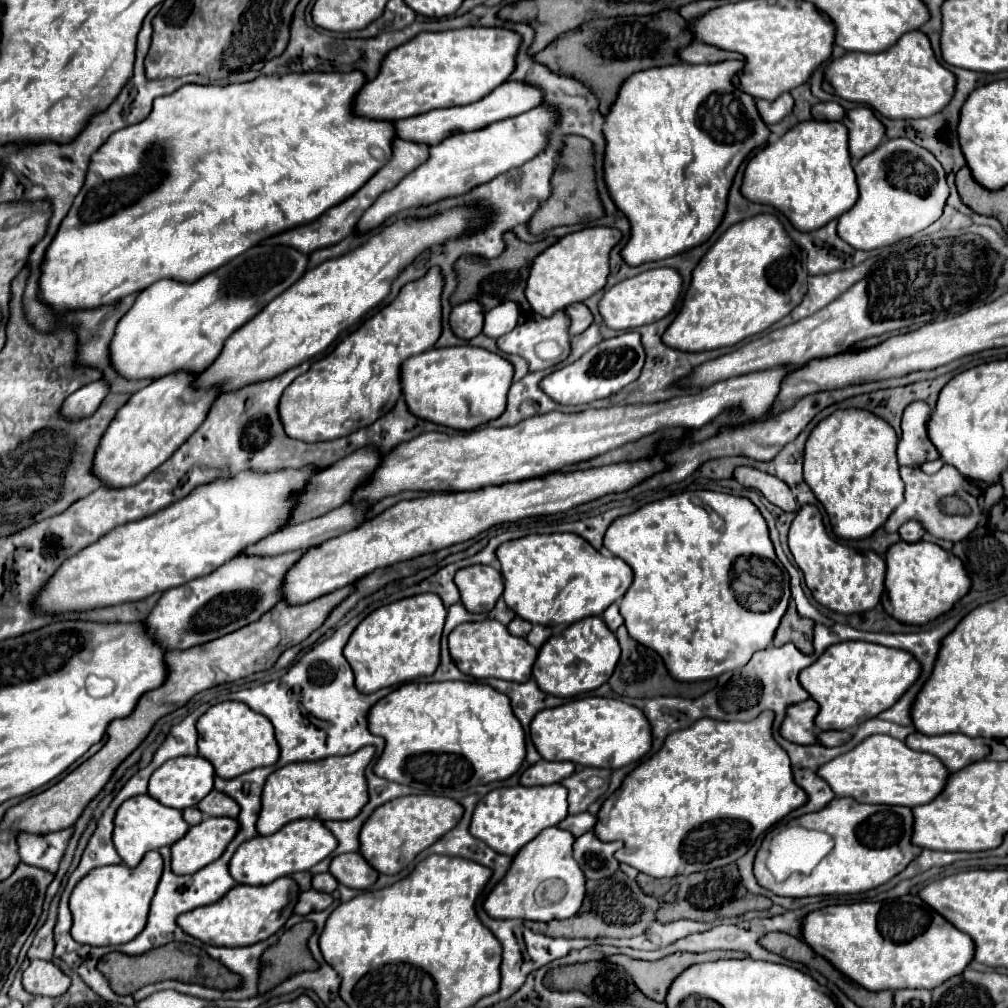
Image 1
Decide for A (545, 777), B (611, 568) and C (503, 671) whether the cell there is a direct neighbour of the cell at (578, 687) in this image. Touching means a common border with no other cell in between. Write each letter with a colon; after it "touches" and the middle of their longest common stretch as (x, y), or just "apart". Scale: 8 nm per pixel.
A: apart
B: touches (584, 618)
C: touches (533, 663)

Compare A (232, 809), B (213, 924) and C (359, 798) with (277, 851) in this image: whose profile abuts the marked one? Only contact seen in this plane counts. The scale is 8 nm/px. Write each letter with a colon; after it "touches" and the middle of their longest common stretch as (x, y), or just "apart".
A: apart
B: touches (262, 884)
C: touches (292, 821)

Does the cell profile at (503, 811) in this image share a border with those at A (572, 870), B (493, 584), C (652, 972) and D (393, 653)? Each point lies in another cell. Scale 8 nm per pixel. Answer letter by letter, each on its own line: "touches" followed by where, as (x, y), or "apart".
A: touches (533, 839)
B: apart
C: apart
D: apart

